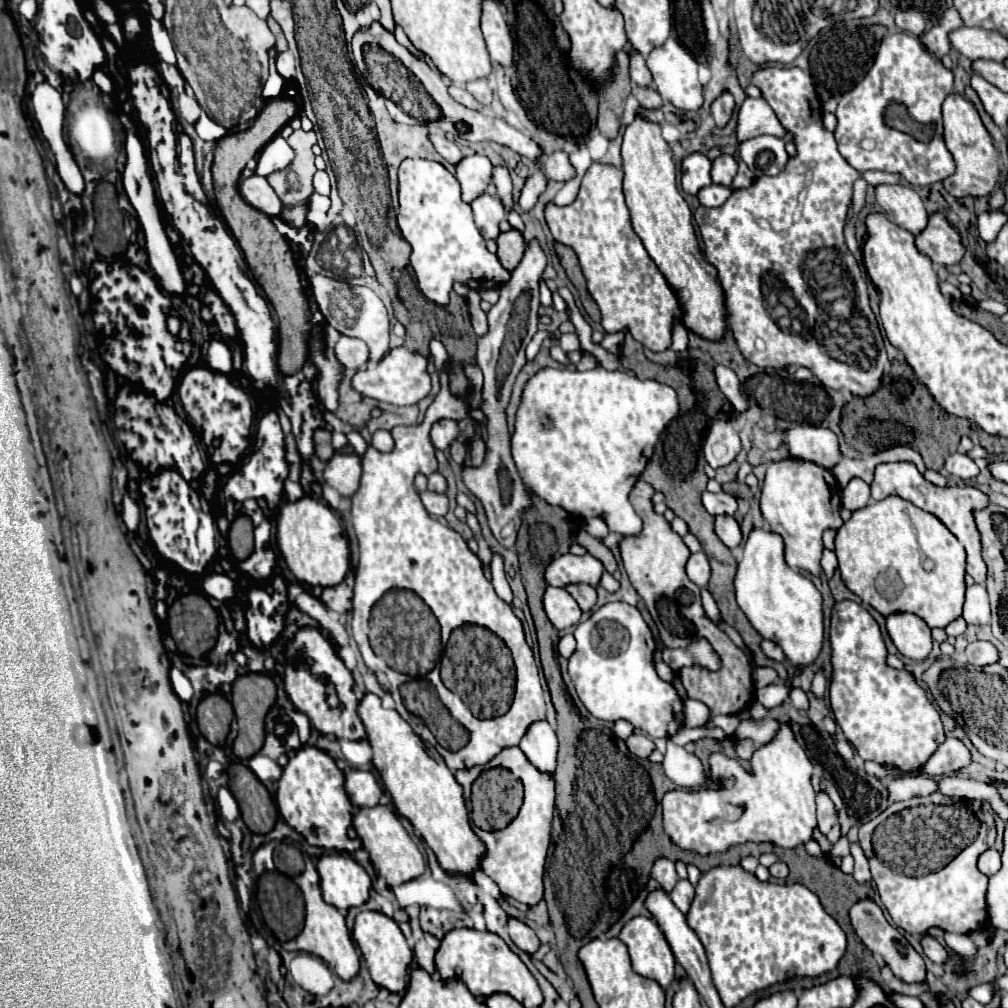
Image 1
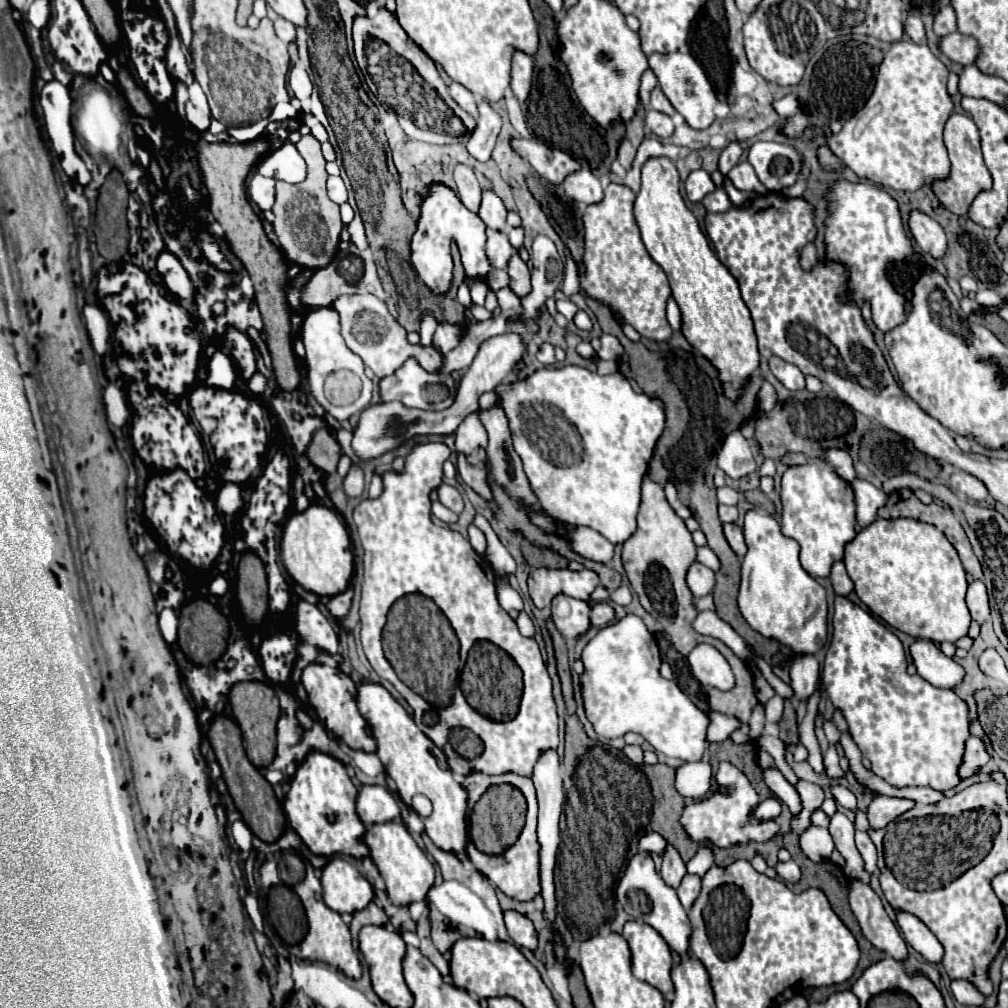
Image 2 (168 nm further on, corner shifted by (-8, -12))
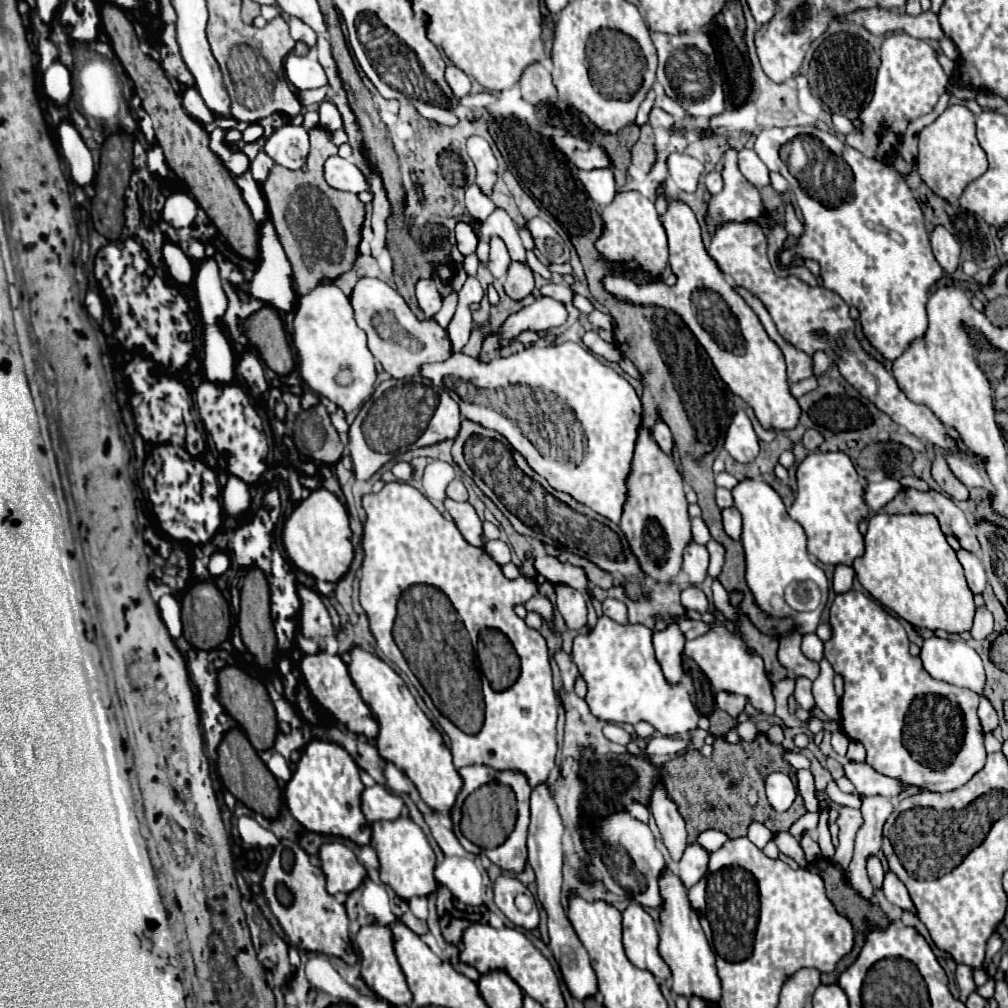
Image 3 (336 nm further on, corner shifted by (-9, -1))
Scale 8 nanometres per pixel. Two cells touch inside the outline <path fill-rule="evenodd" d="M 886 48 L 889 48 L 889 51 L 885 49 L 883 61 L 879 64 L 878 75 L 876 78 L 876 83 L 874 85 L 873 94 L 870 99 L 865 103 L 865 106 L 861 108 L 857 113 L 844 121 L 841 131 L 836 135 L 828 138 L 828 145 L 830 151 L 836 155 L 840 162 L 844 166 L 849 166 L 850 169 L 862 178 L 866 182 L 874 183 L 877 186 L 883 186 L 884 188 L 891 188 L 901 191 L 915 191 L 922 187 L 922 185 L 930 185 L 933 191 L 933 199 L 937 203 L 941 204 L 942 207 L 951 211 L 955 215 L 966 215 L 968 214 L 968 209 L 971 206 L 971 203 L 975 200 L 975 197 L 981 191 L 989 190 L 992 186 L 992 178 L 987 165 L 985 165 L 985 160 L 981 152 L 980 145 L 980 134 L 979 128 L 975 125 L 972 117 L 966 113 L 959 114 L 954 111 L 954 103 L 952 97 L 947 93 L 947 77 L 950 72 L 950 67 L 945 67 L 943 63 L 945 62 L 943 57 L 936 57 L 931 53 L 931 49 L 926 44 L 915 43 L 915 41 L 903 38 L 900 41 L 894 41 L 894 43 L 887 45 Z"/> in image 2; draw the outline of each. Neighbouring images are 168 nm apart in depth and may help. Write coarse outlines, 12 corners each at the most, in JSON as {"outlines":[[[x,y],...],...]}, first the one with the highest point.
{"outlines":[[[887,45],[830,151],[866,182],[944,180],[950,67]],[[966,113],[944,125],[950,172],[933,199],[966,215],[992,178],[979,128]]]}

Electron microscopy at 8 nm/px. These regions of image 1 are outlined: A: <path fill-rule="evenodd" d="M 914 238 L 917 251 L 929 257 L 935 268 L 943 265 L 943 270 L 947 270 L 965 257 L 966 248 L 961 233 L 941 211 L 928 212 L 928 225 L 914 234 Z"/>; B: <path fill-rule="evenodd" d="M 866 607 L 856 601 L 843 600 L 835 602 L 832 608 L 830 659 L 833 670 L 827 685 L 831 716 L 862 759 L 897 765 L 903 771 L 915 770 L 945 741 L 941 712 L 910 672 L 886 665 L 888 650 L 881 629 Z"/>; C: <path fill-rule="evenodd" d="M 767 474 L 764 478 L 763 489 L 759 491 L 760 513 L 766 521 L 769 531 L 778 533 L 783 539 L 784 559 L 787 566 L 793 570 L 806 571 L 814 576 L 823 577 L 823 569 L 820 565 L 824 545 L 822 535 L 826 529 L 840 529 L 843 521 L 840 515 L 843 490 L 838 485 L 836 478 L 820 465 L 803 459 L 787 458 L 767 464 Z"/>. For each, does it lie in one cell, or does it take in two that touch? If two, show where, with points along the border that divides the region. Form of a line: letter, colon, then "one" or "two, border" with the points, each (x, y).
A: one
B: one
C: one

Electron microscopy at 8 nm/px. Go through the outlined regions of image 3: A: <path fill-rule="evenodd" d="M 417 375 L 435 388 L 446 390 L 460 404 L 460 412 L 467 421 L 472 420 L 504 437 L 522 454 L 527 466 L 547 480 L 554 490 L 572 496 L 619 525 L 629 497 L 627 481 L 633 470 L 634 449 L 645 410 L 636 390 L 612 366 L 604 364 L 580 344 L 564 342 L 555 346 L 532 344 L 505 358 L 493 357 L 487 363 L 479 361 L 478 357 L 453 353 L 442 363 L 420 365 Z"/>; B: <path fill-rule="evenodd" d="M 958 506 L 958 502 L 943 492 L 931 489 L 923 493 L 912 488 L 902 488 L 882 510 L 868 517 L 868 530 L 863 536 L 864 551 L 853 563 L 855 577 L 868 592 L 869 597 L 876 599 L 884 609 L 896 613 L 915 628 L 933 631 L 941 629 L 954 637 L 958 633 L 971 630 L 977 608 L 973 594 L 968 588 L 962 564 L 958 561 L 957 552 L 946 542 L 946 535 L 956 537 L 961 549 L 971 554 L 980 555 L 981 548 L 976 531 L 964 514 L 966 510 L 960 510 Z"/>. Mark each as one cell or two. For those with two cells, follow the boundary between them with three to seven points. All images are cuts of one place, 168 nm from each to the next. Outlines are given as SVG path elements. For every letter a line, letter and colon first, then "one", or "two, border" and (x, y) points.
A: one
B: two, border (882, 509), (889, 514), (931, 513), (945, 535)

